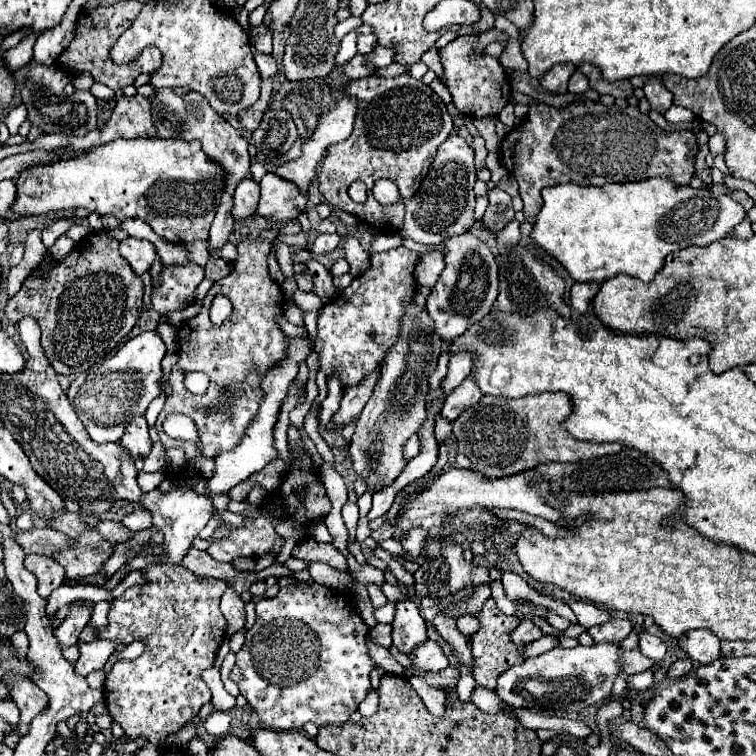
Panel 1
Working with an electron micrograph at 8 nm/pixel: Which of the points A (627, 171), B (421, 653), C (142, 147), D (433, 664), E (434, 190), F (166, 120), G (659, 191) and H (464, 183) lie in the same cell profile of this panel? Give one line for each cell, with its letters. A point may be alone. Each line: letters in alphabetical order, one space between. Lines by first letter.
A
B D
C
E H
F
G

